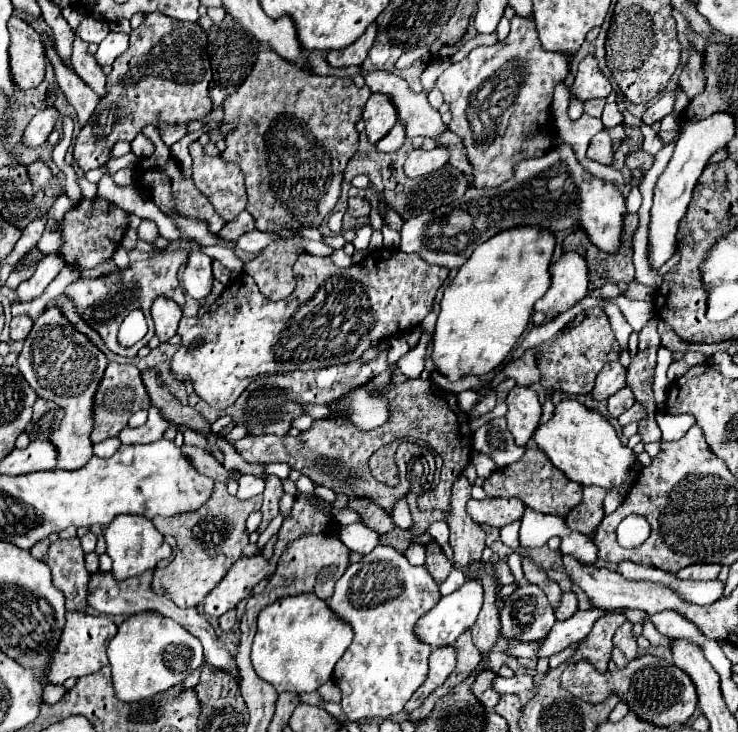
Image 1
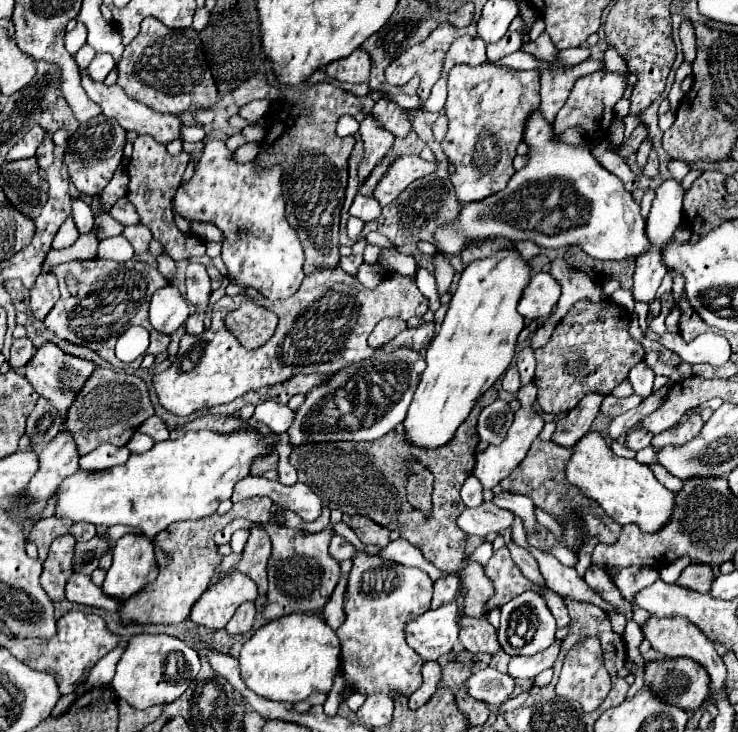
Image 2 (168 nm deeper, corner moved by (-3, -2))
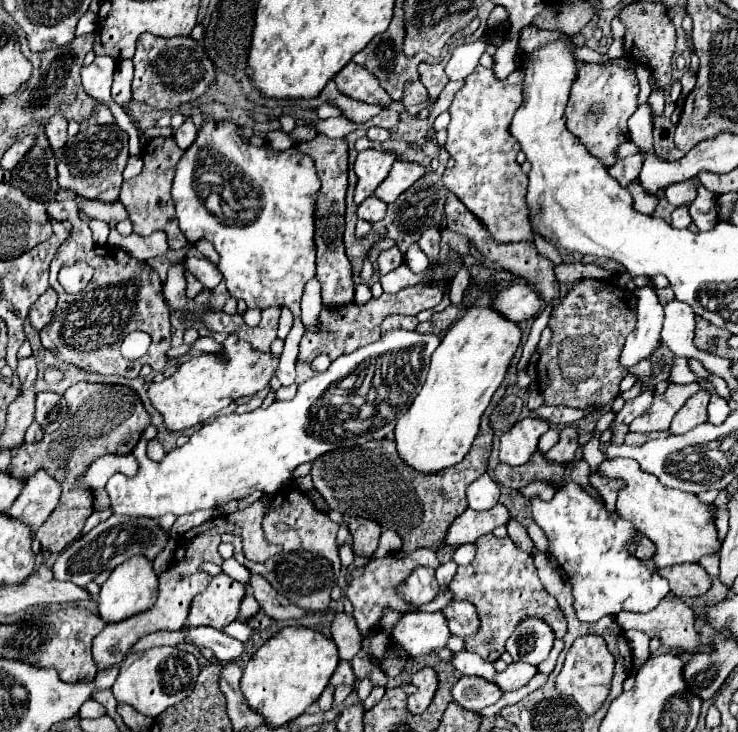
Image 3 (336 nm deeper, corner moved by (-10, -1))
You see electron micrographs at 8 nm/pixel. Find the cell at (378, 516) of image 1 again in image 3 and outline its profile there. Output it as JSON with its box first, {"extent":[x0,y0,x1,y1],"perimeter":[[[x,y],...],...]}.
{"extent":[349,518,381,558],"perimeter":[[[351,518],[349,520],[349,530],[353,536],[353,550],[361,558],[371,558],[373,552],[377,550],[381,528],[373,520],[363,520],[363,518]]]}

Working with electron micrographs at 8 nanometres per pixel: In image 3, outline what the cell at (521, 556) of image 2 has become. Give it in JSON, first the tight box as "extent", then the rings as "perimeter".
{"extent":[507,518,533,554],"perimeter":[[[515,518],[509,520],[509,524],[507,524],[507,532],[509,532],[509,538],[513,540],[513,544],[515,544],[519,550],[523,550],[523,552],[527,552],[527,554],[533,552],[533,540],[529,538],[527,530],[525,530]]]}

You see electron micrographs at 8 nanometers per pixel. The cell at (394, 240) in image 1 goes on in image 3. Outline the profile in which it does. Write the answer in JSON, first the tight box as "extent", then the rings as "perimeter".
{"extent":[375,160,427,204],"perimeter":[[[395,160],[389,176],[375,190],[375,196],[381,198],[385,204],[391,204],[393,200],[397,200],[397,196],[403,190],[407,190],[411,184],[415,184],[425,174],[427,174],[427,168],[417,164],[417,162]]]}

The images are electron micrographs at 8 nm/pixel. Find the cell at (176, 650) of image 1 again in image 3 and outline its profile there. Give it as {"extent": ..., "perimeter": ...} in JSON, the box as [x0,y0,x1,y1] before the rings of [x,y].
{"extent":[113,646,199,716],"perimeter":[[[159,646],[145,652],[129,654],[123,664],[117,682],[113,684],[113,696],[117,702],[127,702],[145,716],[159,716],[169,706],[181,702],[191,694],[199,676],[199,660],[185,648]]]}

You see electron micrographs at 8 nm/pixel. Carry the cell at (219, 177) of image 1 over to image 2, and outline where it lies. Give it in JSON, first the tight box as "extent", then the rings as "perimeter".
{"extent":[82,75,182,143],"perimeter":[[[82,75],[82,87],[86,91],[86,95],[98,103],[102,107],[102,113],[110,119],[116,119],[126,131],[138,131],[138,133],[146,133],[146,135],[152,135],[158,143],[170,143],[172,139],[180,139],[180,129],[182,129],[182,123],[176,115],[166,115],[166,113],[156,113],[152,109],[148,109],[146,105],[142,103],[136,103],[132,97],[128,97],[124,93],[124,89],[120,89],[118,85],[104,85],[104,83],[94,83],[90,81],[86,75]]]}

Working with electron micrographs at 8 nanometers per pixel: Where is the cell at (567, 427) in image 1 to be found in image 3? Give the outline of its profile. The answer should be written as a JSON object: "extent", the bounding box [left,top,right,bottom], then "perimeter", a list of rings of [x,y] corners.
{"extent":[597,458,719,568],"perimeter":[[[605,458],[599,464],[597,472],[599,476],[623,482],[623,488],[619,488],[617,492],[617,512],[655,544],[657,550],[653,556],[653,564],[657,568],[699,562],[701,556],[719,550],[711,504],[703,504],[695,494],[663,486],[657,476],[643,472],[641,466],[631,458]]]}

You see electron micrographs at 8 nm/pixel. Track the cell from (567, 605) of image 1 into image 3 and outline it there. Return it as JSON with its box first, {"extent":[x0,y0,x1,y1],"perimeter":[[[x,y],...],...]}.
{"extent":[449,534,567,662],"perimeter":[[[485,534],[479,538],[475,560],[469,566],[457,568],[449,590],[455,600],[469,600],[477,608],[481,628],[473,638],[465,638],[465,648],[479,654],[487,662],[495,662],[499,654],[505,652],[505,640],[523,616],[543,616],[557,638],[567,634],[567,620],[557,600],[541,586],[533,558],[527,556],[527,552],[519,552],[509,538],[497,538],[495,534]]]}

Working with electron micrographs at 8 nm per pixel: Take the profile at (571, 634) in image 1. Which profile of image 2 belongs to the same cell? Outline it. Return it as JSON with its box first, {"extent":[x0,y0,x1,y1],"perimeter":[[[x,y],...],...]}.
{"extent":[508,643,560,679],"perimeter":[[[552,643],[546,651],[536,653],[532,657],[512,657],[508,663],[508,675],[512,679],[532,679],[544,669],[552,667],[560,651],[560,643]]]}

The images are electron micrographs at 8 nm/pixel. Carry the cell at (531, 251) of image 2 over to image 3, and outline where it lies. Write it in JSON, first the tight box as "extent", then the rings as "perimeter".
{"extent":[443,66,535,246],"perimeter":[[[477,66],[475,72],[465,78],[465,86],[455,94],[449,106],[451,122],[447,126],[449,136],[447,136],[445,150],[455,160],[455,166],[451,170],[445,170],[443,182],[479,220],[483,220],[483,224],[491,230],[491,236],[495,240],[499,242],[523,242],[525,240],[535,246],[533,230],[527,220],[527,204],[523,200],[523,192],[527,192],[527,174],[521,172],[521,166],[515,160],[521,146],[509,132],[511,118],[515,110],[523,104],[523,78],[525,78],[525,72],[519,68],[501,80],[495,76],[493,70],[483,68],[483,66]]]}

